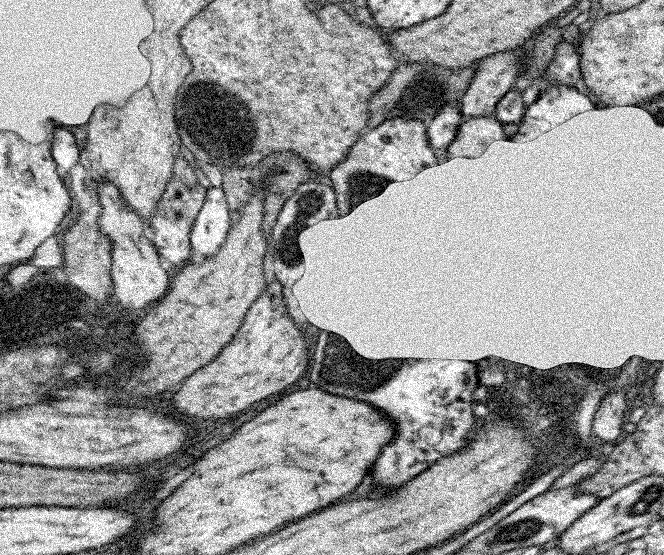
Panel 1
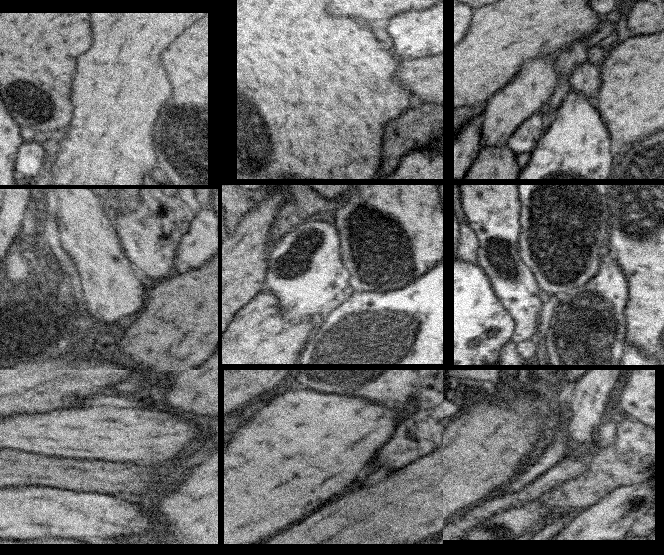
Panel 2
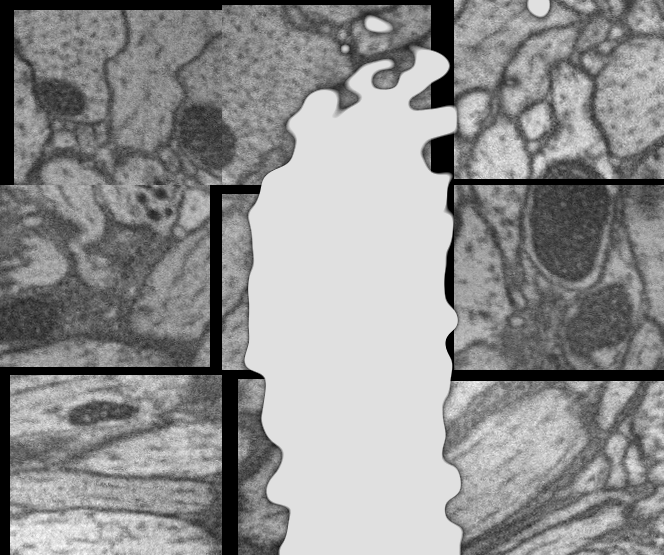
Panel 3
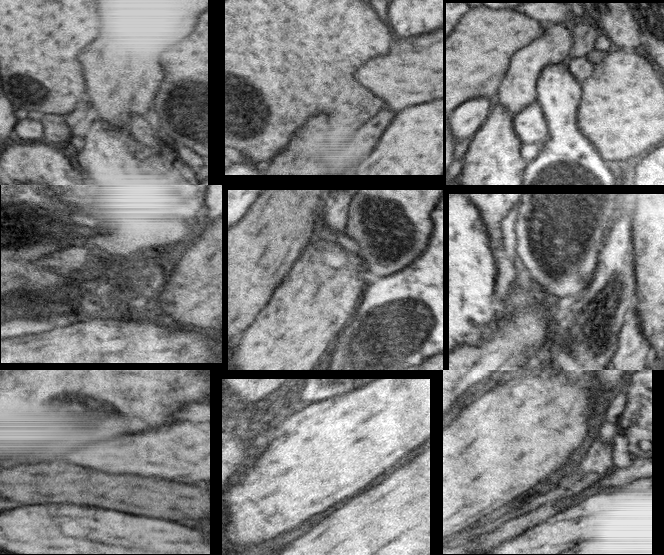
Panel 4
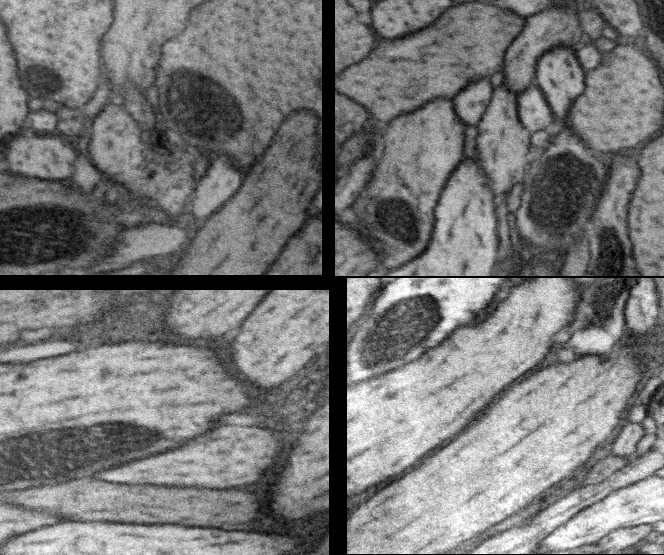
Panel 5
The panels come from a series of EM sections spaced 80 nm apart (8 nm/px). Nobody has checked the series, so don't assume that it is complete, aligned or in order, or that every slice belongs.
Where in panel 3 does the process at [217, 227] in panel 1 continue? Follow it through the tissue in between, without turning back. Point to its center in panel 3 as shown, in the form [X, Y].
[197, 205]

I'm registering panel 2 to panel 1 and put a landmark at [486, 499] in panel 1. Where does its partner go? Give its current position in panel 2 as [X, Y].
[459, 496]

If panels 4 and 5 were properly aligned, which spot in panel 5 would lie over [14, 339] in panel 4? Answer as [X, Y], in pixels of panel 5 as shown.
[13, 367]

